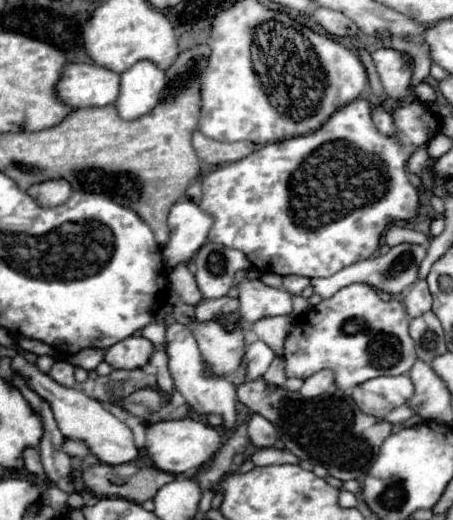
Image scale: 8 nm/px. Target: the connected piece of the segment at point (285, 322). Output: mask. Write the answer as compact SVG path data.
M273 316L273 318L263 318L253 324L253 330L259 340L269 344L275 354L283 354L283 346L287 340L287 334L291 334L293 318L291 316Z

